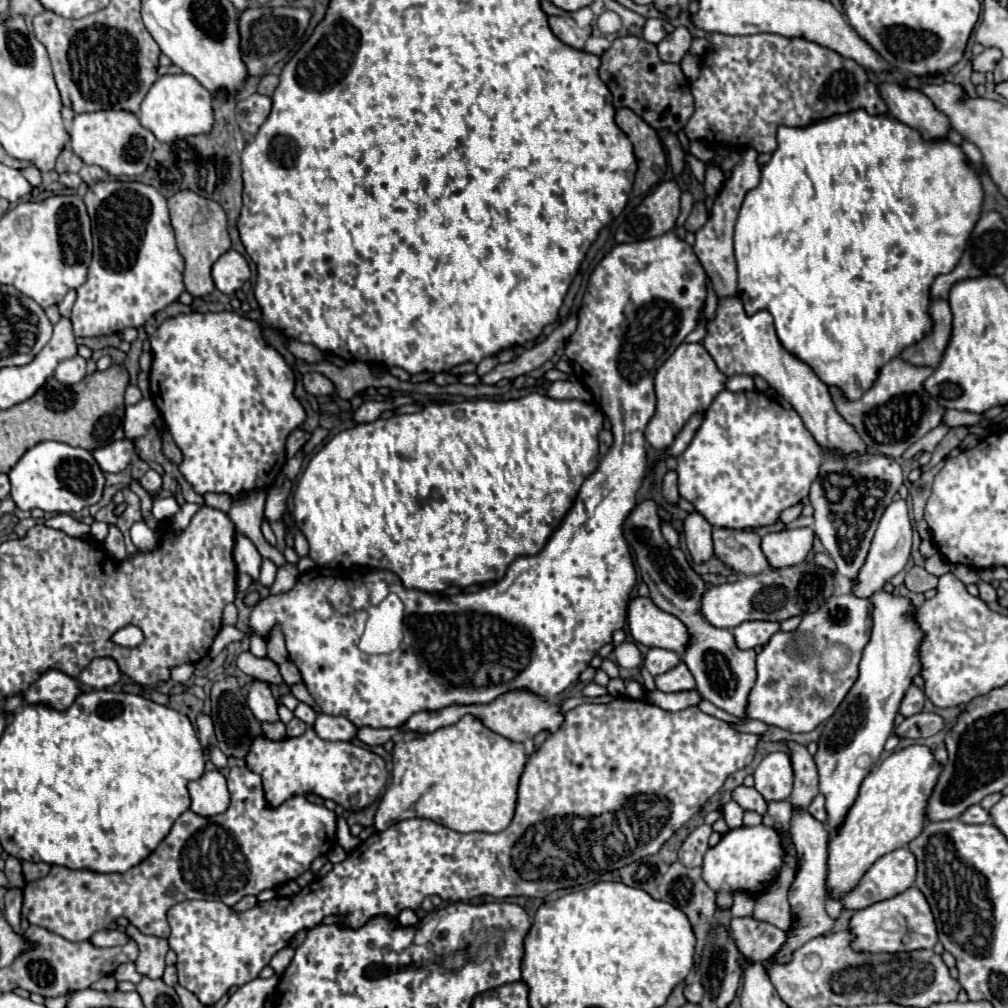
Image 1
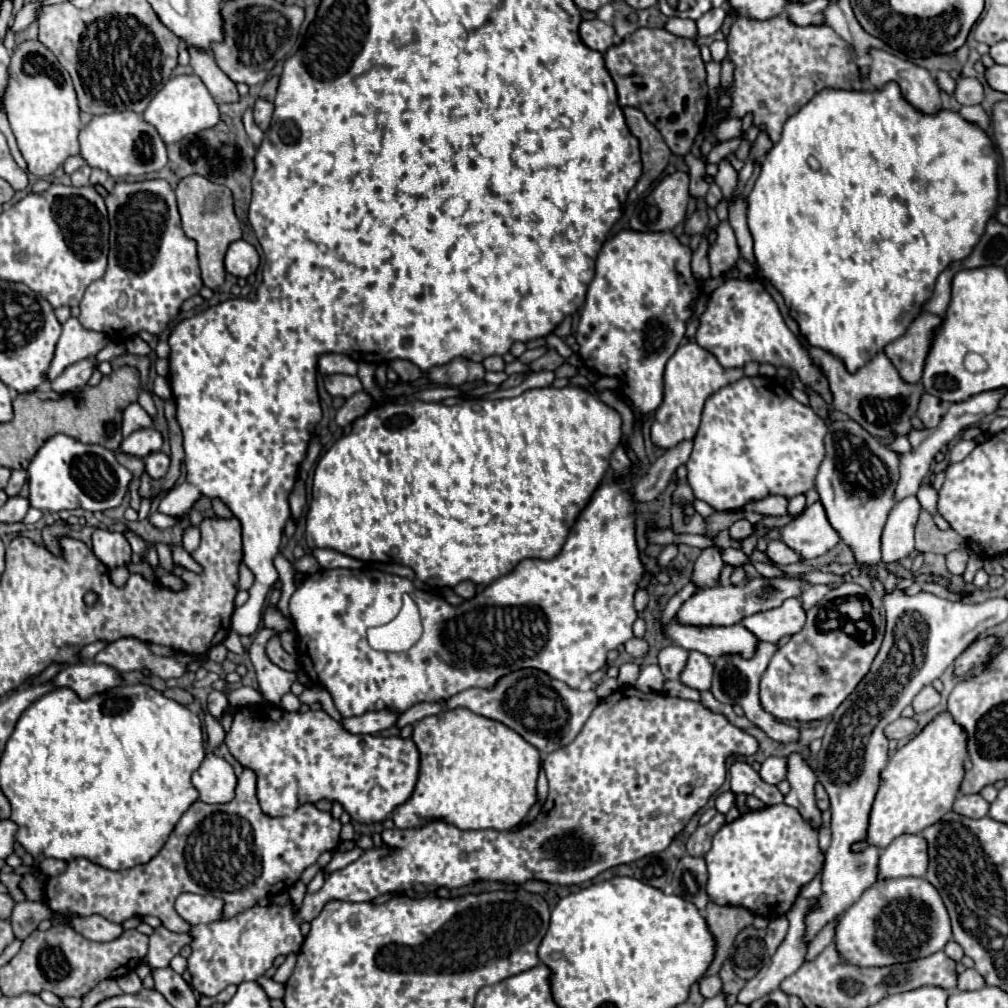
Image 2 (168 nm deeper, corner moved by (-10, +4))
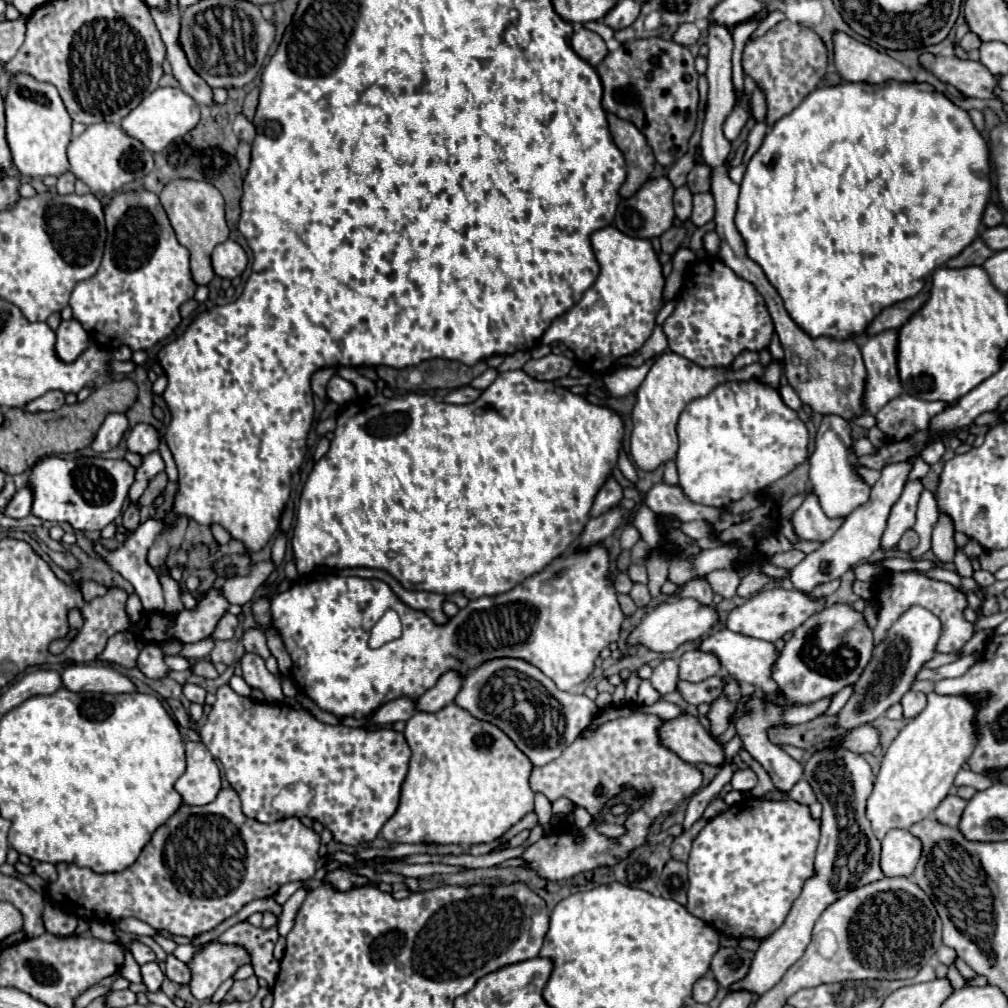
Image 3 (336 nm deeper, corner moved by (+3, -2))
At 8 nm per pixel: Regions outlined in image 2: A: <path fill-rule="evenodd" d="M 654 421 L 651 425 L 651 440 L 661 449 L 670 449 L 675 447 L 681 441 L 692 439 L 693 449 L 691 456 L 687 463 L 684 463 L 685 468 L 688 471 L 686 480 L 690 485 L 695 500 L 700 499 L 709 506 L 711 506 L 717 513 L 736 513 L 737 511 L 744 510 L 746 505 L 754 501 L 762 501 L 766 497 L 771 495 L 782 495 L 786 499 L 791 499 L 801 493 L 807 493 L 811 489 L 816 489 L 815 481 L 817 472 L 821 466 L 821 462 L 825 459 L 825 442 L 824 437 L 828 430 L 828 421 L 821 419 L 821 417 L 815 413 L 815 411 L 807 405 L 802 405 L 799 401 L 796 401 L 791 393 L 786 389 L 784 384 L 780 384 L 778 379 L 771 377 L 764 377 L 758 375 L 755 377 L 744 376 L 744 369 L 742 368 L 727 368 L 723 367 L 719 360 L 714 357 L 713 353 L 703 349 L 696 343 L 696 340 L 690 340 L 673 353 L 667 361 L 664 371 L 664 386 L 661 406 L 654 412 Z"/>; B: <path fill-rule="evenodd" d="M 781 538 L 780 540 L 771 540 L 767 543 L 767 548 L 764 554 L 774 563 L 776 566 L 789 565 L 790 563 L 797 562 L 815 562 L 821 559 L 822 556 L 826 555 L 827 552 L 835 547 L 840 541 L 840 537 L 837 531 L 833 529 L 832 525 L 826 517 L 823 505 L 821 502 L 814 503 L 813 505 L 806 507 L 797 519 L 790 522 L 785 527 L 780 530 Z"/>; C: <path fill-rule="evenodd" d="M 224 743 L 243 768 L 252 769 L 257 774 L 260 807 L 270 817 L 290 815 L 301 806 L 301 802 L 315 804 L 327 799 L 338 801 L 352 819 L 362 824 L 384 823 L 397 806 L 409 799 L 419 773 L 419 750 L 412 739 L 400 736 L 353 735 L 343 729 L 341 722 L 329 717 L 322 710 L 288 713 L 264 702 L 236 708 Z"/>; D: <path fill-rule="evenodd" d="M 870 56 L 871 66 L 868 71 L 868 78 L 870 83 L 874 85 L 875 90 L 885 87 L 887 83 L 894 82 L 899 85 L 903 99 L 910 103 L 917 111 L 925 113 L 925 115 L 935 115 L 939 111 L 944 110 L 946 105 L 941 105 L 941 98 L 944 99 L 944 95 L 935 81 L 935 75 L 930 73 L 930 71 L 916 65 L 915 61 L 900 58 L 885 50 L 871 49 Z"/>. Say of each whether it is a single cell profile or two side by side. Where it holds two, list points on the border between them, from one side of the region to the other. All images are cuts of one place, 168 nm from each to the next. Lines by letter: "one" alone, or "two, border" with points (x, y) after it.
A: two, border (743, 376), (738, 380), (721, 386), (704, 401), (698, 429), (692, 440)
B: two, border (779, 540), (782, 540), (802, 560)
C: one
D: one

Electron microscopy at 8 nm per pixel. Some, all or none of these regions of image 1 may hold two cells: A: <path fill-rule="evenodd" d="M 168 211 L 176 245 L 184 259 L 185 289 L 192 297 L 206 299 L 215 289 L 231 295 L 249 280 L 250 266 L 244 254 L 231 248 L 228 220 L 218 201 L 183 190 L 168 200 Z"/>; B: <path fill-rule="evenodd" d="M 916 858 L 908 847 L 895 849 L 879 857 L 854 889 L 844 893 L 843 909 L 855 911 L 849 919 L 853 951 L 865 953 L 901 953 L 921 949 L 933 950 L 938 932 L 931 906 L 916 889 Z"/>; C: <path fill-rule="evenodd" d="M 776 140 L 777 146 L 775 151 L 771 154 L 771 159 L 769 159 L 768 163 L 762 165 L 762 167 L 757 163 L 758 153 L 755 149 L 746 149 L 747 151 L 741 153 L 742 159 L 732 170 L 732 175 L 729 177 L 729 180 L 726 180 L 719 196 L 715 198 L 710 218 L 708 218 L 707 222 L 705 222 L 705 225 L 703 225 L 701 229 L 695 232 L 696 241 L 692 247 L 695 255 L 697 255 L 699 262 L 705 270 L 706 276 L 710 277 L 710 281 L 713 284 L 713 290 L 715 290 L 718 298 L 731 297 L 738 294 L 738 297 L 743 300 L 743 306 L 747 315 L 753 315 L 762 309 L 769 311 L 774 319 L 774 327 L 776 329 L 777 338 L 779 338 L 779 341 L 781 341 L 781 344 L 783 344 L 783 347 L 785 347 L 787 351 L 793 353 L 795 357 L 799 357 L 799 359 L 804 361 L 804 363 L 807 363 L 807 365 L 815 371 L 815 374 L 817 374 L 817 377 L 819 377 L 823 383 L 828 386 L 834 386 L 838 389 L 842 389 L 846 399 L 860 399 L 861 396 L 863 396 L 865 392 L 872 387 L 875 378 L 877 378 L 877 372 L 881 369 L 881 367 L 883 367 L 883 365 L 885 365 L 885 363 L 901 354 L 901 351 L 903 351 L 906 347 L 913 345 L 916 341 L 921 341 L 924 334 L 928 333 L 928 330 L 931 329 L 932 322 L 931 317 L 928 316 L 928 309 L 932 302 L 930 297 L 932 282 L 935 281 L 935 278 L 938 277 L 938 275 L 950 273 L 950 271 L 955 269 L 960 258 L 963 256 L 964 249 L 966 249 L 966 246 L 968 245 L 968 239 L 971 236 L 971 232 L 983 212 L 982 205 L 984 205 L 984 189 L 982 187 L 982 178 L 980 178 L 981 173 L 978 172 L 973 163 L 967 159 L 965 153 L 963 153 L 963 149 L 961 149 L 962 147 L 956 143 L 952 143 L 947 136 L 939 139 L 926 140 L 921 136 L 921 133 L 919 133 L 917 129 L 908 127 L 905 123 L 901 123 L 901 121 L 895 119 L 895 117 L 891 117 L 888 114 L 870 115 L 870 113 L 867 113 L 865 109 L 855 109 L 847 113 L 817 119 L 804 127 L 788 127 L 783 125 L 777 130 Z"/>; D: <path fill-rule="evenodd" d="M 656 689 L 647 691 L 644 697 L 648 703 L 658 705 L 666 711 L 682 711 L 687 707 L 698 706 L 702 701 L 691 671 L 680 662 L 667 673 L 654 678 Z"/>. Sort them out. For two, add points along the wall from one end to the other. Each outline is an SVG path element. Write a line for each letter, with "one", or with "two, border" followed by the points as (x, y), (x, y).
A: two, border (231, 248), (212, 265), (211, 277), (216, 288)
B: two, border (913, 886), (909, 886), (889, 898), (873, 902), (855, 911)
C: two, border (762, 167), (758, 182), (742, 198), (733, 227), (733, 255), (737, 273), (738, 293)
D: two, border (656, 689), (658, 688), (666, 692), (695, 690)

